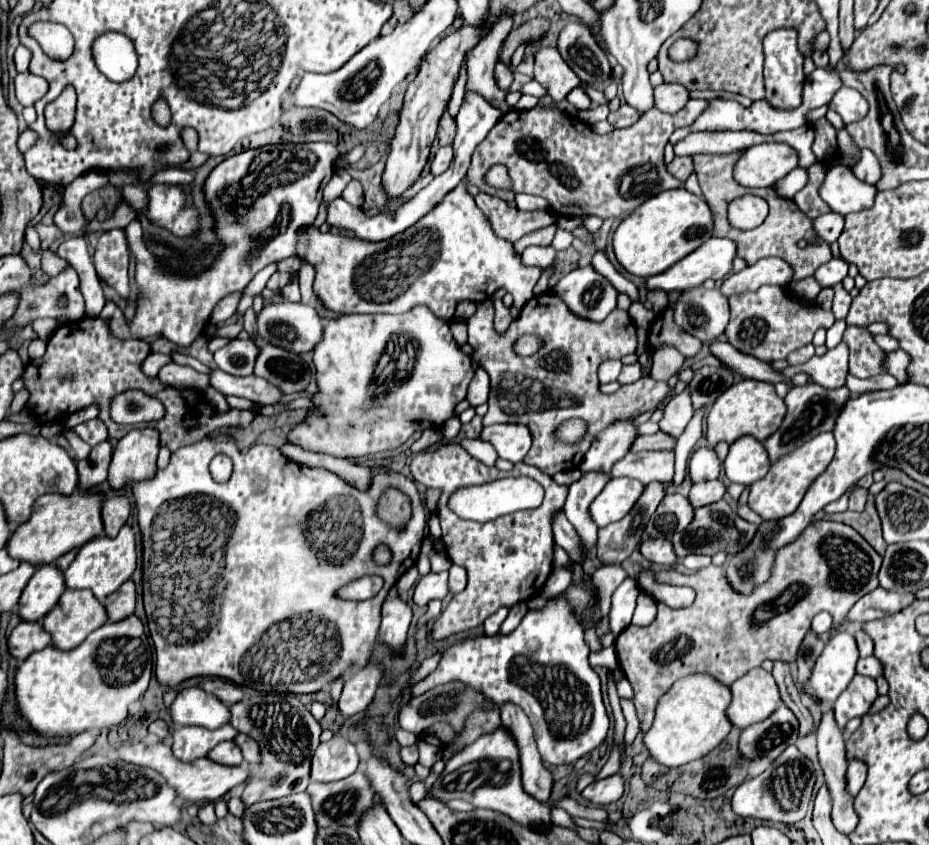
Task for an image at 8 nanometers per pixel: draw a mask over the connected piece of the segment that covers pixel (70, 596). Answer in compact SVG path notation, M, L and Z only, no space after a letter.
M65 591L59 605L41 621L51 635L53 647L61 651L75 649L89 633L107 623L105 607L87 591Z

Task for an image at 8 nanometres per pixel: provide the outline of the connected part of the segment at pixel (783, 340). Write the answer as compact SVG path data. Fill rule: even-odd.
M761 285L757 291L739 293L729 297L731 319L725 329L727 341L741 353L753 355L763 361L787 359L787 355L807 343L811 343L817 329L829 329L835 323L831 311L821 309L817 303L805 303L797 297L791 297L785 287Z

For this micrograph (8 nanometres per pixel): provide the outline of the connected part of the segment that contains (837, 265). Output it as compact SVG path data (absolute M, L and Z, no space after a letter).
M831 259L829 263L817 269L815 277L823 287L833 287L847 277L847 271L849 271L849 265L843 259Z

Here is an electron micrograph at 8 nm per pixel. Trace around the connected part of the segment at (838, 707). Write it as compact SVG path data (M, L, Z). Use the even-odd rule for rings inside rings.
M855 675L849 683L849 687L839 695L839 699L833 703L835 709L835 721L839 727L845 727L845 723L853 717L863 717L873 701L877 699L877 683L871 677Z

